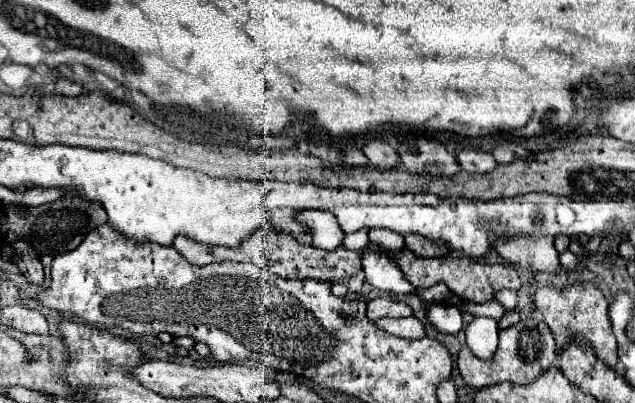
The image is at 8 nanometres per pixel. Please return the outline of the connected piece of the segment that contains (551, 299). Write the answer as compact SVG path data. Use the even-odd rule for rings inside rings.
M572 282L566 288L556 288L556 286L542 286L536 292L536 312L544 316L548 328L554 334L558 352L568 346L568 342L574 336L582 336L588 340L590 348L594 354L608 366L616 368L618 364L618 354L616 354L616 338L610 330L610 320L608 320L608 302L600 288L592 282Z

